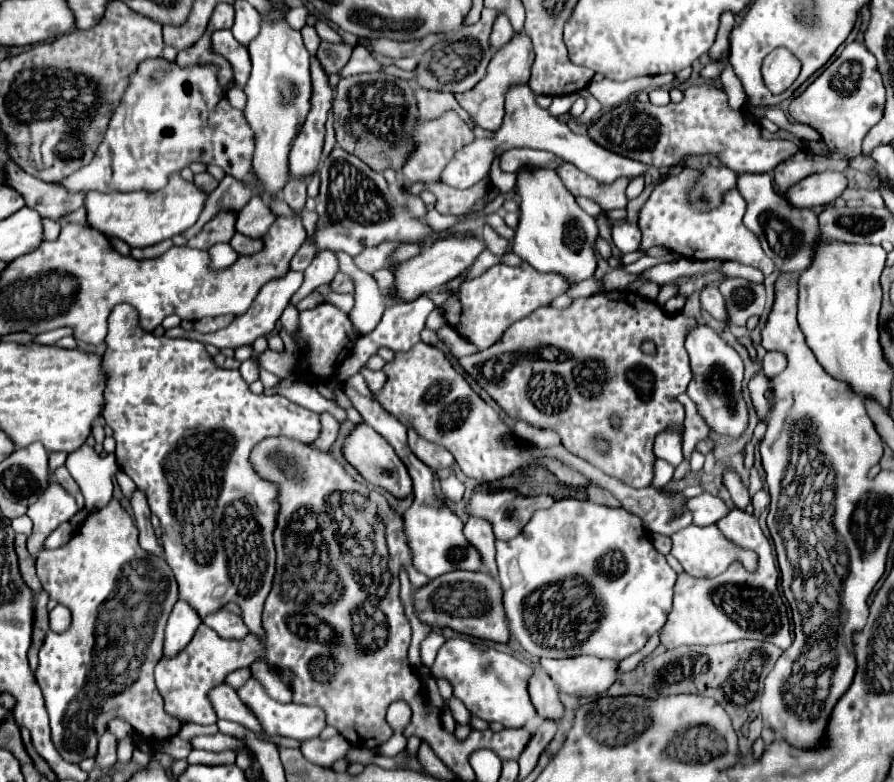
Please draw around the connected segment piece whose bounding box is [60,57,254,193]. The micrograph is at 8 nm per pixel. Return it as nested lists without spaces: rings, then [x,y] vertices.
[[[164,57],[146,59],[146,63],[142,63],[142,67],[138,67],[138,71],[132,75],[130,87],[126,89],[126,95],[118,105],[118,111],[114,111],[110,127],[92,163],[62,179],[60,185],[68,193],[106,193],[138,189],[156,191],[166,185],[166,179],[172,173],[180,173],[180,169],[188,167],[192,161],[202,161],[206,165],[212,163],[222,167],[228,175],[234,175],[240,181],[246,179],[246,175],[250,175],[250,155],[254,147],[252,131],[246,127],[246,121],[242,121],[242,111],[234,109],[228,103],[222,87],[218,85],[216,73],[218,69],[214,65],[182,69],[176,63],[168,63]]]

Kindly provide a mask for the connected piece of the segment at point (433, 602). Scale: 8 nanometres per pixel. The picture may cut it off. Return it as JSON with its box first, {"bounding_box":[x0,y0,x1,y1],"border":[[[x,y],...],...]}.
{"bounding_box":[414,571,512,643],"border":[[[452,571],[436,577],[430,585],[414,593],[418,617],[430,625],[450,627],[458,633],[466,633],[478,639],[490,639],[508,643],[512,639],[508,629],[508,617],[502,603],[502,587],[488,571]]]}

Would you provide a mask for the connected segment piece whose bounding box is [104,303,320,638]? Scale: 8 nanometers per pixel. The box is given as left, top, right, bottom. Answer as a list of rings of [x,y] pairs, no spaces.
[[[116,305],[108,317],[108,335],[106,335],[106,353],[104,353],[104,369],[108,375],[108,387],[104,391],[106,397],[106,409],[104,409],[104,419],[106,425],[114,431],[114,439],[116,439],[116,461],[118,467],[138,485],[138,489],[146,495],[146,501],[150,505],[150,511],[160,519],[160,529],[162,529],[162,545],[166,551],[166,561],[178,581],[180,587],[180,597],[186,599],[186,603],[190,603],[200,617],[218,611],[224,603],[228,601],[236,601],[236,603],[246,603],[248,609],[248,627],[250,631],[256,631],[256,636],[264,637],[264,629],[260,625],[260,615],[262,615],[262,603],[266,599],[266,595],[270,593],[272,587],[272,577],[274,577],[274,563],[276,563],[276,551],[274,551],[274,529],[276,529],[276,517],[278,517],[278,491],[276,485],[260,479],[250,461],[248,455],[252,451],[252,447],[266,439],[266,437],[292,437],[298,439],[302,443],[312,443],[320,437],[320,415],[314,411],[308,411],[292,401],[288,401],[282,395],[254,395],[248,389],[248,383],[240,377],[240,371],[230,371],[230,369],[222,369],[214,363],[214,359],[208,355],[206,347],[198,341],[190,341],[190,339],[170,339],[166,335],[156,337],[150,331],[142,331],[140,323],[138,323],[138,313],[132,305]]]

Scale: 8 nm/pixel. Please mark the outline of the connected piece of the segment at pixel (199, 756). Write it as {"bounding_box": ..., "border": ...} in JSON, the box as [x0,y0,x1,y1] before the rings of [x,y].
{"bounding_box":[188,751,236,765],"border":[[[192,751],[188,755],[188,763],[194,765],[194,763],[200,763],[200,765],[232,765],[236,761],[236,751]]]}

